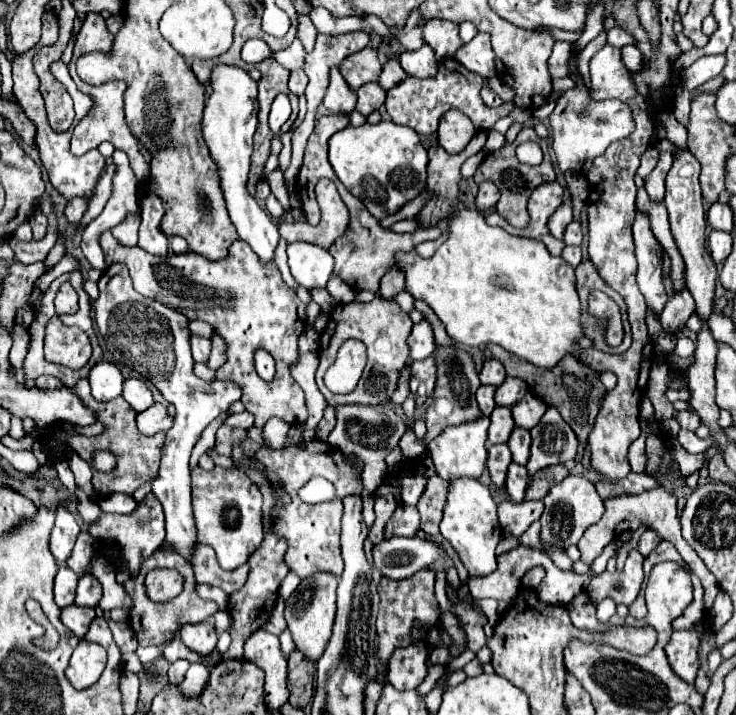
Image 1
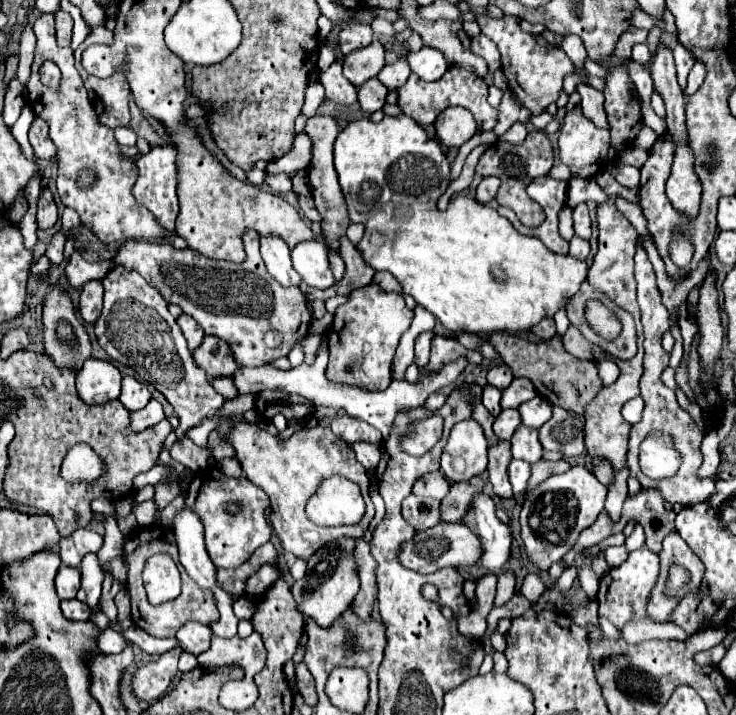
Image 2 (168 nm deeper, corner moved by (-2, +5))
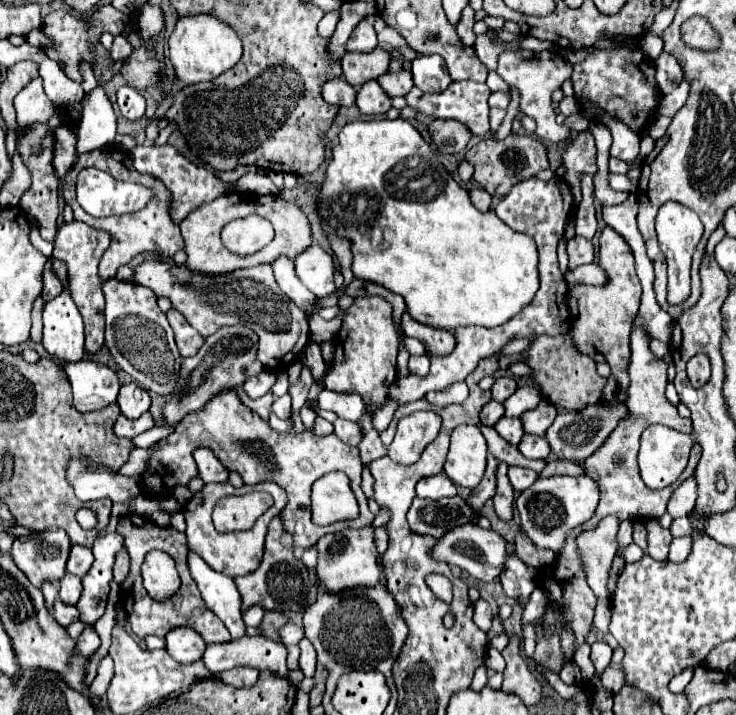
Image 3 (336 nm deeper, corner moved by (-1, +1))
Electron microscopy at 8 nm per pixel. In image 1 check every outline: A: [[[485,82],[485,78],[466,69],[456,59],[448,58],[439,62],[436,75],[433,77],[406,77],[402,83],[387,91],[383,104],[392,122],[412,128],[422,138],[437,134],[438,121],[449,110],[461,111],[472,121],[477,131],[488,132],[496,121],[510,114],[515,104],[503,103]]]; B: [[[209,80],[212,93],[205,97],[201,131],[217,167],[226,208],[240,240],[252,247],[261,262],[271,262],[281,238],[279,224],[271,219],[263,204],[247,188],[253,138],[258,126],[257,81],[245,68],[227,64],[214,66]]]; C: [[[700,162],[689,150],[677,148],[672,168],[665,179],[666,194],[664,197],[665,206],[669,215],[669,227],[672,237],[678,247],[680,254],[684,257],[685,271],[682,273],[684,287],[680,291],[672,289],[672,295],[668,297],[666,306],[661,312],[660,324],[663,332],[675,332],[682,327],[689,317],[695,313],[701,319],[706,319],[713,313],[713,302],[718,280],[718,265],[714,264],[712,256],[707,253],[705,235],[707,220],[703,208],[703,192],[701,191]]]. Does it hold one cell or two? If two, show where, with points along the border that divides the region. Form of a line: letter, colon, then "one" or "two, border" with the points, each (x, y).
A: two, border (485, 84), (479, 91), (480, 97), (490, 106), (503, 104)
B: one
C: two, border (685, 270), (686, 286), (693, 299), (695, 312)

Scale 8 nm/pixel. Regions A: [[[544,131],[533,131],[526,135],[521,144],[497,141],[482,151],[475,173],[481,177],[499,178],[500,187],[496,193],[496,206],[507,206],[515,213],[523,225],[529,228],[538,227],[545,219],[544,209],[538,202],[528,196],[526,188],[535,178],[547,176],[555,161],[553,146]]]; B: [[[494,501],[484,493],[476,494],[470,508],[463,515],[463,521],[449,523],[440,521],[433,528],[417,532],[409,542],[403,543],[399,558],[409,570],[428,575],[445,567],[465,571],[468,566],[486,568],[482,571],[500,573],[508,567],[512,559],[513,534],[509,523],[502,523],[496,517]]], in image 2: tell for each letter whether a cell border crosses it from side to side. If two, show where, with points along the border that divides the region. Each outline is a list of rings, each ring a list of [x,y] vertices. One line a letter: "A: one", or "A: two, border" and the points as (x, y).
A: one
B: two, border (462, 522), (481, 542), (482, 551), (478, 558), (478, 567)

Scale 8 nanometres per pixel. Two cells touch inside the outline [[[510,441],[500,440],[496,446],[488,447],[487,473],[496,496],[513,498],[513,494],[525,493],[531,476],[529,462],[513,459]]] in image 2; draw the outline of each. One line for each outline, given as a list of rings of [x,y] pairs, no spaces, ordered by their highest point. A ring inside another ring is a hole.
[[[500,440],[496,446],[488,447],[487,450],[489,481],[493,486],[494,494],[501,499],[513,498],[513,489],[508,475],[508,466],[513,460],[510,447],[510,441]]]
[[[513,459],[508,466],[508,475],[513,494],[525,493],[531,476],[531,465],[529,462]]]

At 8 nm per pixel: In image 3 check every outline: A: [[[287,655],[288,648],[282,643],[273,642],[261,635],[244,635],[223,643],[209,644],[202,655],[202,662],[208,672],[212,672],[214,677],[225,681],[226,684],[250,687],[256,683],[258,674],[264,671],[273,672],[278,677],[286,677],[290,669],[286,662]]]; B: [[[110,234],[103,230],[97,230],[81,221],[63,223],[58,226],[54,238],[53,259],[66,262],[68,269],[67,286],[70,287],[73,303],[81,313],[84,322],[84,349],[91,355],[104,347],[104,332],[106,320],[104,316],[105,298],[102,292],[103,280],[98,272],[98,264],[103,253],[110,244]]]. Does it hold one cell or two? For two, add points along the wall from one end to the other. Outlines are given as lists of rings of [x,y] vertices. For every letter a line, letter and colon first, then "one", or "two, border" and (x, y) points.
A: two, border (259, 673), (254, 667), (245, 665), (224, 669), (215, 676)
B: one

